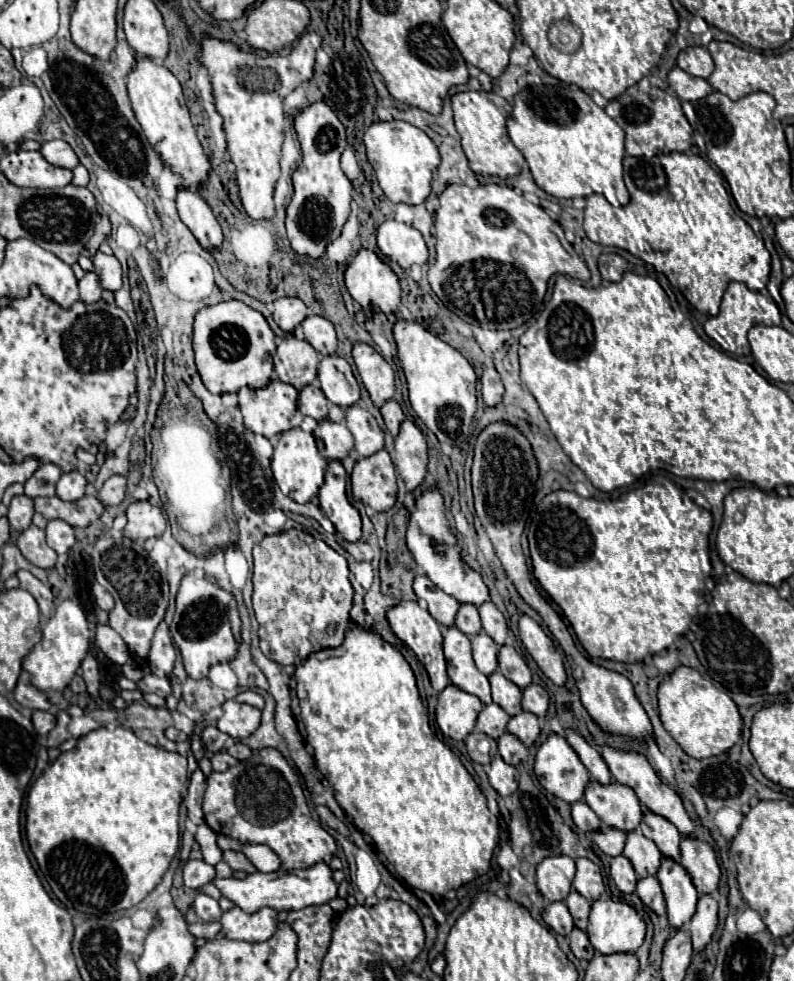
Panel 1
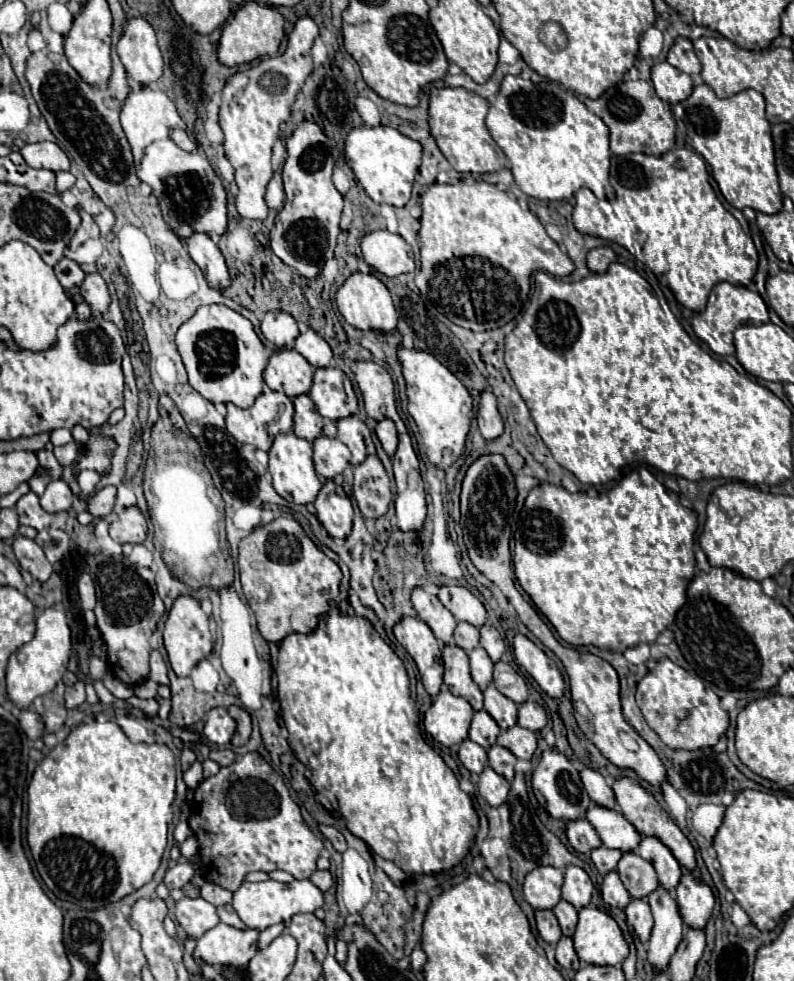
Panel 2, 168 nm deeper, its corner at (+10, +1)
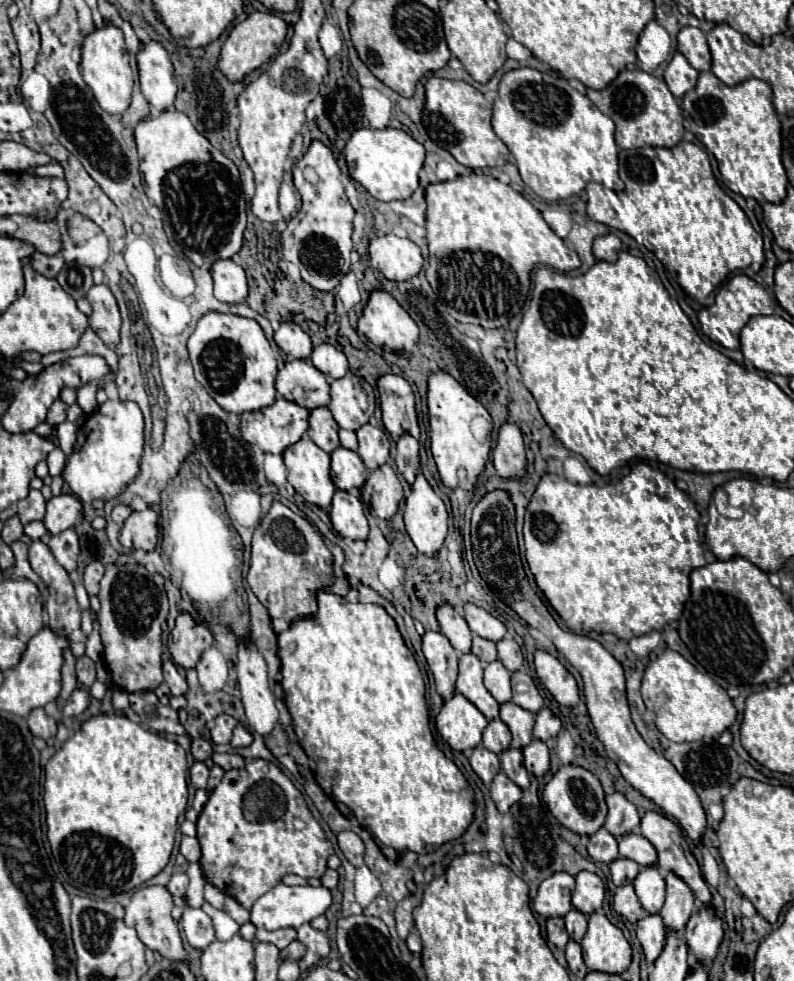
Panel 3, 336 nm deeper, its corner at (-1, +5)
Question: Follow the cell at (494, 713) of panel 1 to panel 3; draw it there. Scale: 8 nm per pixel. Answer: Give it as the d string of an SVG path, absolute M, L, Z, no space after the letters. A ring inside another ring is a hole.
M500 718L490 720L484 734L482 734L482 744L488 750L492 750L494 754L500 754L500 750L506 750L510 746L510 740L512 740L510 730Z

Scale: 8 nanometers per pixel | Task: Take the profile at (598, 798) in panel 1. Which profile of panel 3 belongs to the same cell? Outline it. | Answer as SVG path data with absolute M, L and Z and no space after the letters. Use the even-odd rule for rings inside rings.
M636 832L624 834L618 838L618 846L620 846L620 856L630 858L640 866L652 866L656 862L656 848L642 834Z

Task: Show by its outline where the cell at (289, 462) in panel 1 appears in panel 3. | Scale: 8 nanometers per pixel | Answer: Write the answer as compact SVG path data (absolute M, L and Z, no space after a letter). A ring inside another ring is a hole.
M308 436L284 450L288 482L306 500L328 508L336 486L330 480L330 454L318 448Z

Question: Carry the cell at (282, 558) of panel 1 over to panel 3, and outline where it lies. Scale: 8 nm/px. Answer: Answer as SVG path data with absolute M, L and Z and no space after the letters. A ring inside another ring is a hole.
M274 502L252 536L250 572L246 576L256 598L266 606L272 618L284 618L288 624L314 616L316 596L334 584L334 556L326 548L320 532L288 506Z

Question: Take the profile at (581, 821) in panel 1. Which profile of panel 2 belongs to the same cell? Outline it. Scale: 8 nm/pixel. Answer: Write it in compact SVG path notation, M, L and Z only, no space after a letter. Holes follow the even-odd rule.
M587 820L569 822L567 824L567 838L569 838L569 844L581 854L589 854L597 846L601 846L601 838L597 836L595 828Z

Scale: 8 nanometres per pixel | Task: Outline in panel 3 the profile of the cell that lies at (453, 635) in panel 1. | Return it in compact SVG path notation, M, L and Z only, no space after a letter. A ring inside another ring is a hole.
M472 652L460 656L460 672L458 672L458 680L456 680L456 690L460 694L464 694L472 704L476 704L476 708L488 720L498 716L500 704L486 690L486 686L482 682L482 662Z

